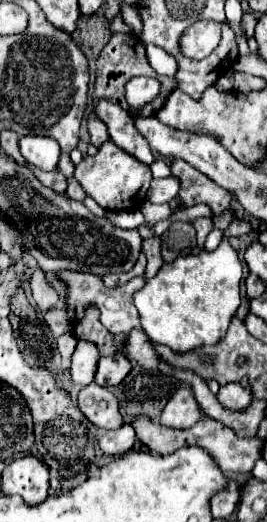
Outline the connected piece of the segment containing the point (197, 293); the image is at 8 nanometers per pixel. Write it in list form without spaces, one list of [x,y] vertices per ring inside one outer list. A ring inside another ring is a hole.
[[[222,241],[214,251],[178,255],[172,263],[164,263],[156,277],[148,279],[146,285],[134,293],[142,329],[150,341],[168,345],[172,351],[214,345],[226,335],[230,319],[240,305],[240,277],[242,263],[228,241]]]

